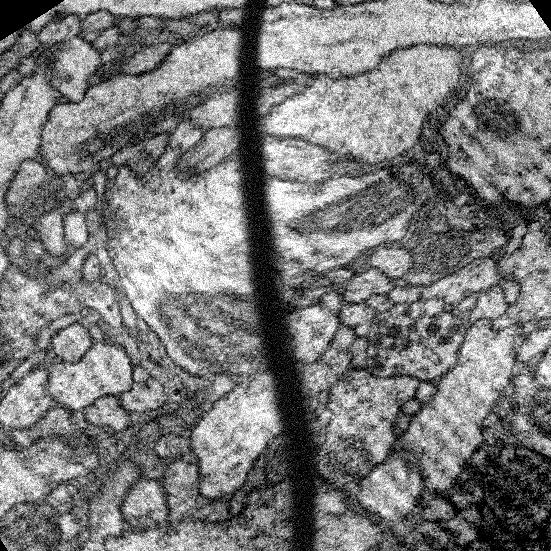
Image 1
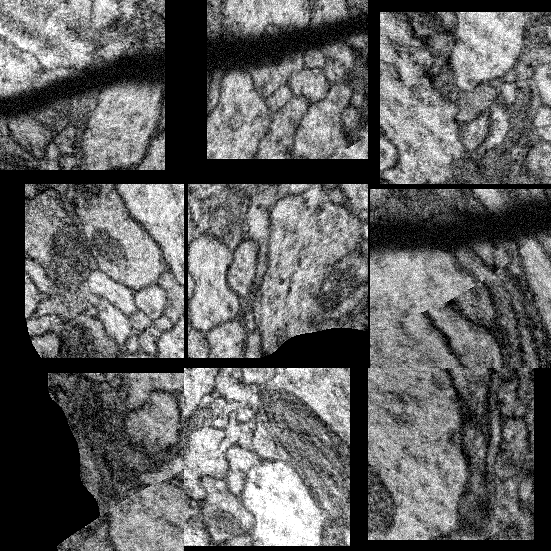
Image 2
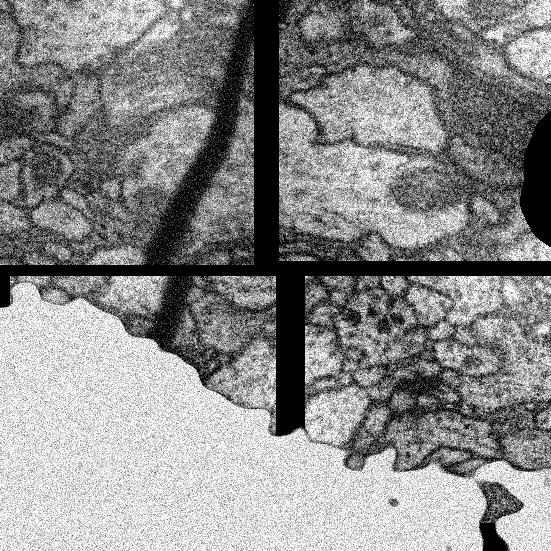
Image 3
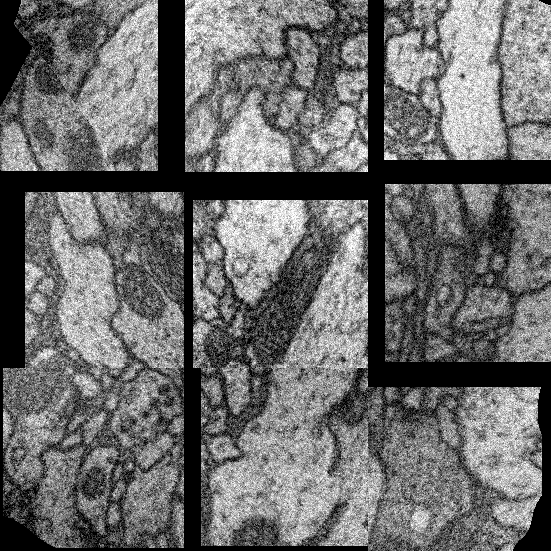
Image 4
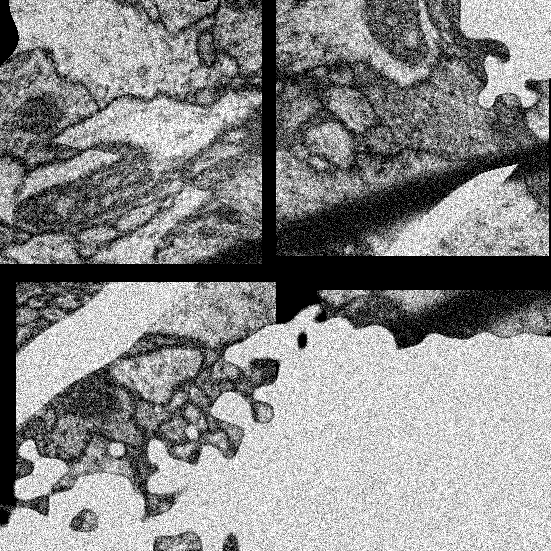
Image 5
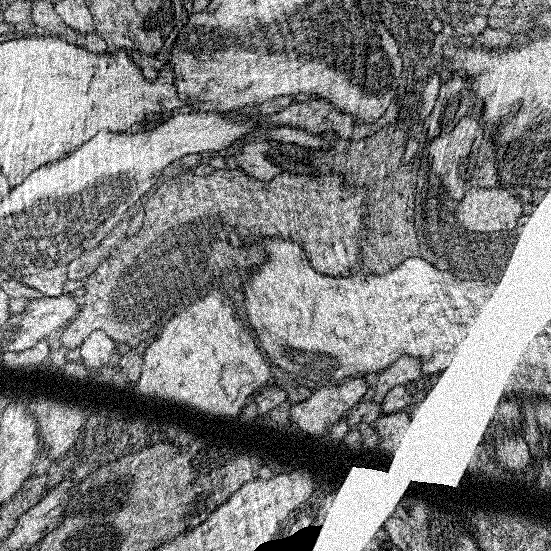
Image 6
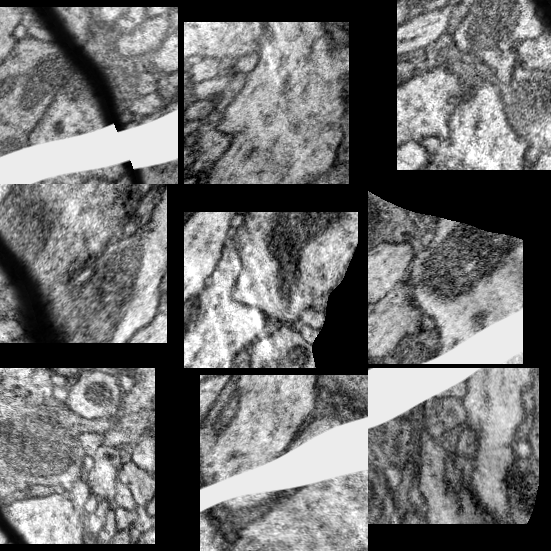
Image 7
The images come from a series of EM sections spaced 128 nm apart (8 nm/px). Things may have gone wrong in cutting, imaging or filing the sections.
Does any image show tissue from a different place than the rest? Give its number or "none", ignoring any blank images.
none

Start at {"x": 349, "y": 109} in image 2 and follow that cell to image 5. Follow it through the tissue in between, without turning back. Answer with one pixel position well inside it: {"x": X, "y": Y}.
{"x": 67, "y": 302}

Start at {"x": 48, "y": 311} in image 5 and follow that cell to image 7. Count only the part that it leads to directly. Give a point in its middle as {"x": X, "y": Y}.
{"x": 147, "y": 84}

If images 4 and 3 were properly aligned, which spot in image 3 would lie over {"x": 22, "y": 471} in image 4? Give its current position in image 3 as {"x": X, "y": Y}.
{"x": 483, "y": 428}

